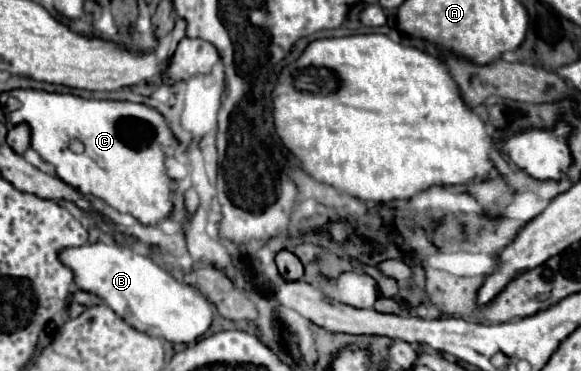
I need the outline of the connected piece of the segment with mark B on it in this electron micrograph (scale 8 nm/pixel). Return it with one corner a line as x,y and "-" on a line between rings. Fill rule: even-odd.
98,241
98,243
88,243
82,247
72,247
60,253
60,259
64,265
68,265
74,275
76,283
94,295
98,295
106,305
110,305
126,323
136,327
138,331
144,331
152,337
164,337
166,341
172,343
194,343
198,341
212,325
214,317
214,305
208,301
206,295
202,295
196,287
186,285
178,279
174,279
166,269
156,265
150,257
134,253
130,247
118,245
118,243
108,243
108,241

